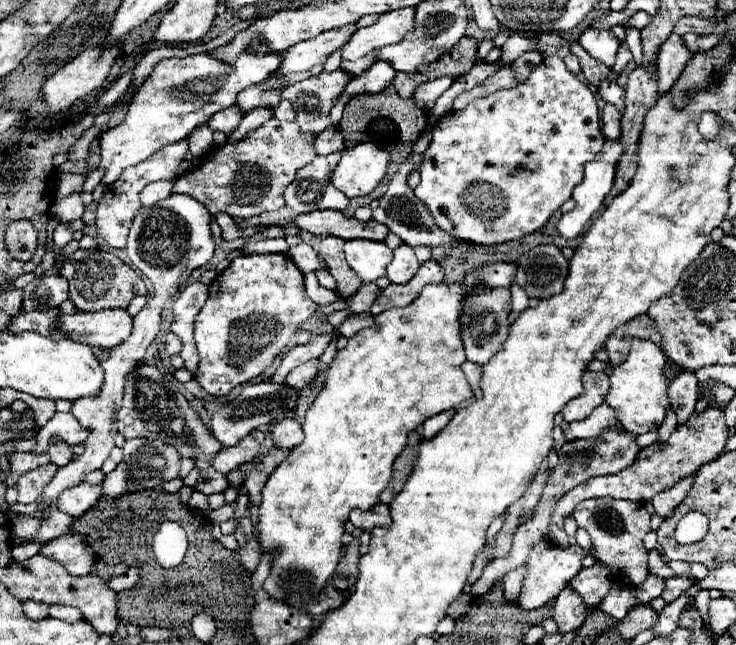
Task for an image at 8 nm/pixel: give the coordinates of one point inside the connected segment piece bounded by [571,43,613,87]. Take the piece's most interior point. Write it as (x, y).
(595, 71)

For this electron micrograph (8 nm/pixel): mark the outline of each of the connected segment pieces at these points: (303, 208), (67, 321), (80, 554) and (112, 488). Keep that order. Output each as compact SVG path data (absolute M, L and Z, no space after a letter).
M331 153L325 157L315 157L309 165L297 171L293 183L287 185L283 197L285 205L297 213L311 213L317 209L347 209L349 199L337 191L329 179L333 167L339 163L341 153Z
M105 309L97 313L61 315L61 327L69 331L71 339L85 341L91 347L113 349L121 345L133 329L133 317L127 309Z
M61 535L41 547L41 555L63 563L63 567L71 575L87 575L93 569L93 553L85 547L85 537L83 535Z
M129 439L123 445L123 461L115 467L115 471L105 475L103 479L101 499L113 503L113 501L119 501L127 493L159 489L165 481L179 477L179 467L181 467L181 455L177 453L173 445L167 445L163 441L153 443L151 439Z

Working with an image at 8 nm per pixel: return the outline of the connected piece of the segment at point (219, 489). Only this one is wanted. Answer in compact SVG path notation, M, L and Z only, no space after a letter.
M207 467L201 471L201 477L193 489L201 491L205 495L211 495L211 493L223 493L227 487L229 487L227 477L219 471L215 471L213 467Z

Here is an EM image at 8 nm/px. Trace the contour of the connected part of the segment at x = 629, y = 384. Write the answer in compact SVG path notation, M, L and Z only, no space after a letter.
M633 339L627 359L617 365L611 373L611 387L605 395L605 403L615 411L617 421L631 433L641 435L651 431L655 425L661 425L665 411L669 407L667 383L663 379L663 365L667 363L663 351L645 339Z

